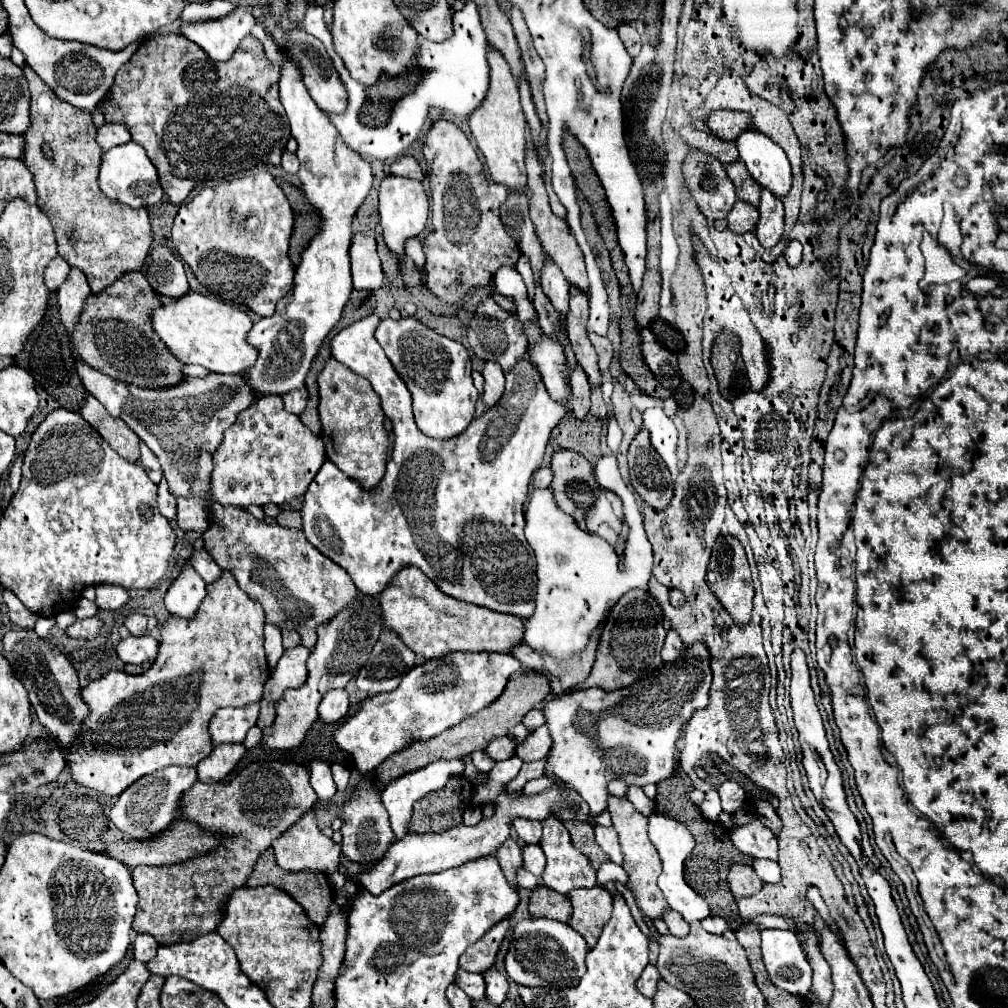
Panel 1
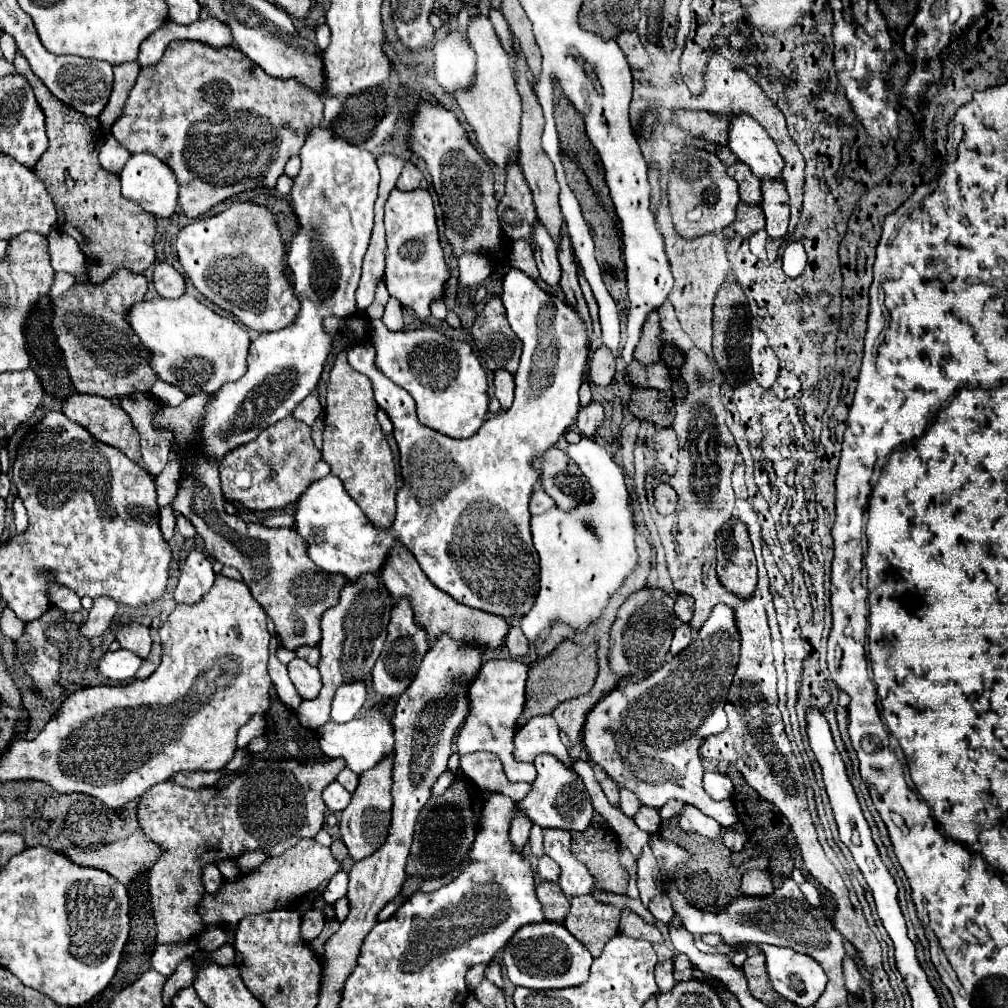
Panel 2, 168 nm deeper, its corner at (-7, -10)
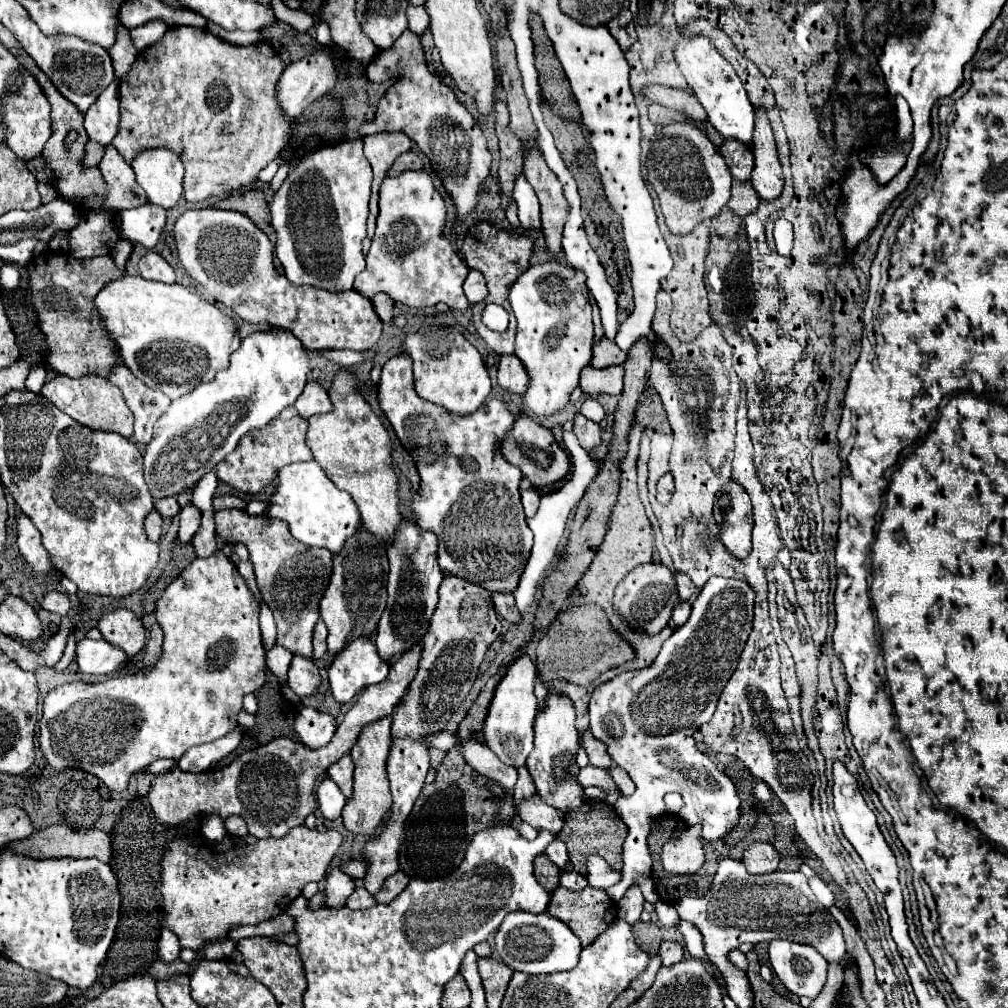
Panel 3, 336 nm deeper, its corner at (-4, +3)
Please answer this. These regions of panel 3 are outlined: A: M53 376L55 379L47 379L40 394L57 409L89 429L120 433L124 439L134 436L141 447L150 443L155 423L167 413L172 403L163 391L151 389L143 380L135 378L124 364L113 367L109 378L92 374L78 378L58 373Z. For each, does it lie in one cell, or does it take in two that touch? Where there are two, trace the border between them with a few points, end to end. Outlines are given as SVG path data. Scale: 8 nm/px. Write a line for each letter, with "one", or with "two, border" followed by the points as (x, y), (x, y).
A: two, border (107, 378), (118, 388), (133, 416), (134, 435)

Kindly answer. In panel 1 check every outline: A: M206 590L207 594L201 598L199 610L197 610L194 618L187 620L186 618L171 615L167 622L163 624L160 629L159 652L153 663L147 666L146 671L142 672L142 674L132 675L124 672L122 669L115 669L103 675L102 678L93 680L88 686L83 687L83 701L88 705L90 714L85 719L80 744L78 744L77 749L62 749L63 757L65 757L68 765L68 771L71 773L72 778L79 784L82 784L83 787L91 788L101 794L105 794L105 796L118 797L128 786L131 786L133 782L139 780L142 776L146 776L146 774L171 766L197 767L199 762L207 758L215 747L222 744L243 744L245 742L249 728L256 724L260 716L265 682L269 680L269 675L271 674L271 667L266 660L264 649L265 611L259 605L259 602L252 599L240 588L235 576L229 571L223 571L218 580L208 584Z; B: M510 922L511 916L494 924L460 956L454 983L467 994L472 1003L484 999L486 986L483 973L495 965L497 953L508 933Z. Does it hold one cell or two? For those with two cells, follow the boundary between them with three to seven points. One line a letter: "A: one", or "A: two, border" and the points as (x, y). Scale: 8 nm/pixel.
A: two, border (260, 700), (234, 707), (220, 707), (214, 713), (207, 725), (213, 749)
B: two, border (459, 967), (471, 971), (482, 974)

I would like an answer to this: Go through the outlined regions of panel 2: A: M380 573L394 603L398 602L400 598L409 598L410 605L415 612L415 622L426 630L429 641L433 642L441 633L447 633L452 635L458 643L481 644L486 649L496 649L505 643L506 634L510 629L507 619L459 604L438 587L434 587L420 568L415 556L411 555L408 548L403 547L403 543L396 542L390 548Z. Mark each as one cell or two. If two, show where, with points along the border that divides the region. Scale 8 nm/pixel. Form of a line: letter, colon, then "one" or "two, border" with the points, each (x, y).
A: one

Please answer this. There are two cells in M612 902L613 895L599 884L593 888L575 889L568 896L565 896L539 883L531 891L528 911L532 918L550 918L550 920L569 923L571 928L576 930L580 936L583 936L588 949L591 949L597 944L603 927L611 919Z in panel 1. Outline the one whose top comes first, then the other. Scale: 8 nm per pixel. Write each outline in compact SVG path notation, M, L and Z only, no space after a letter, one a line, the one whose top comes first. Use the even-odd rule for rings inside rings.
M539 883L531 891L528 904L529 914L532 918L550 918L559 922L568 923L573 915L573 908L568 896L550 890Z
M598 884L593 888L575 889L568 897L573 908L569 926L583 936L591 949L611 919L613 895Z

